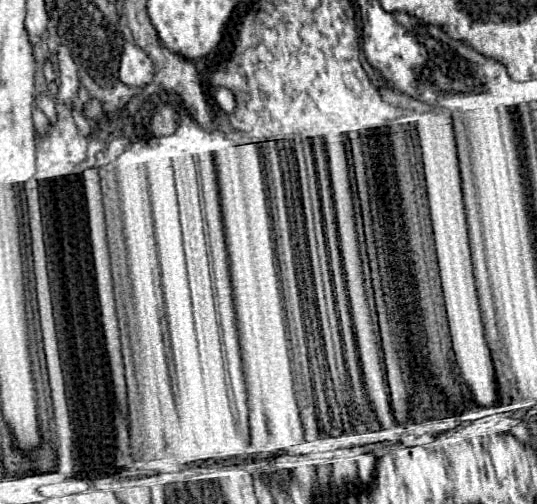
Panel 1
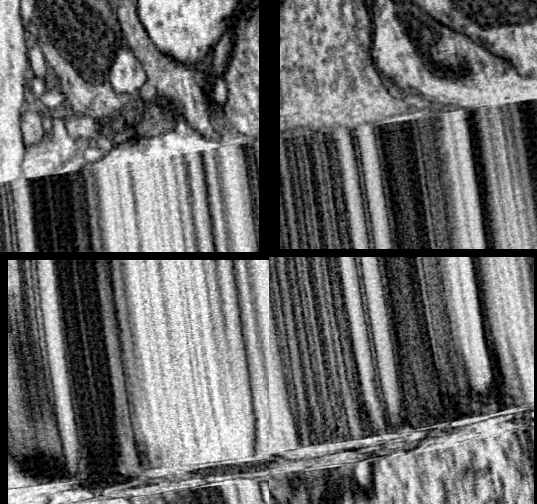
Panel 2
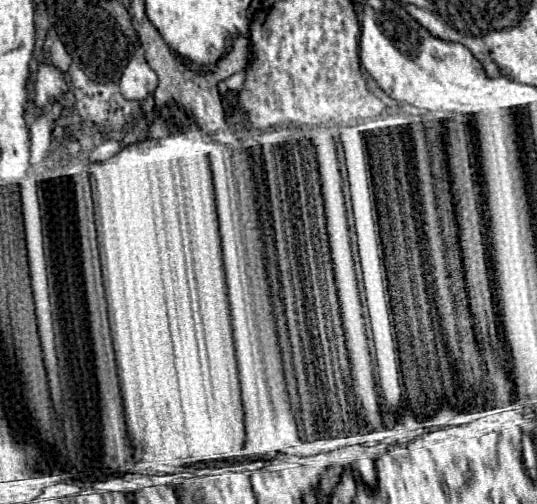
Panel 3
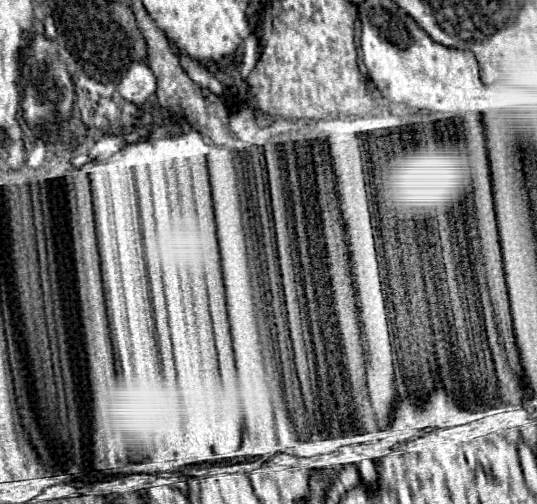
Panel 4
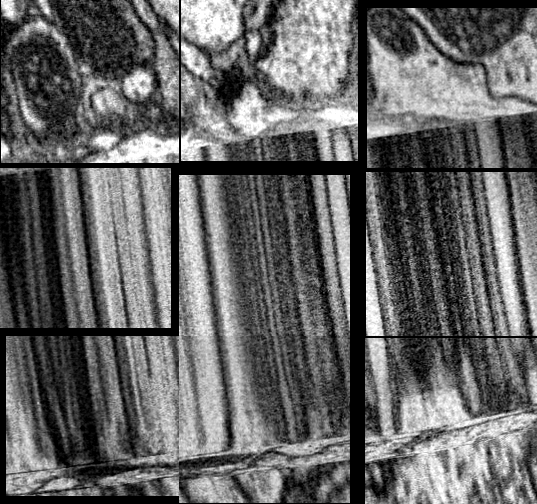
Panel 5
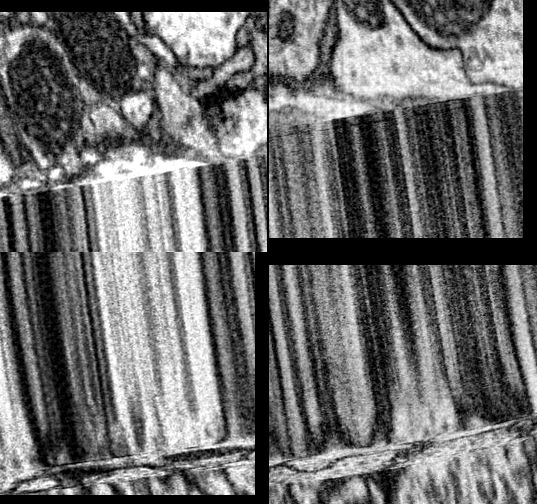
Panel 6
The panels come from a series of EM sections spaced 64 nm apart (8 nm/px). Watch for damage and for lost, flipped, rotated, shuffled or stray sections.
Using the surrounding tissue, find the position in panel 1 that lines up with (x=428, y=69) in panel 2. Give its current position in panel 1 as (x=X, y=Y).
(x=417, y=73)

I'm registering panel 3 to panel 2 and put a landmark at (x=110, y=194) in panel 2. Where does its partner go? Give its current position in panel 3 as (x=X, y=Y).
(x=120, y=195)

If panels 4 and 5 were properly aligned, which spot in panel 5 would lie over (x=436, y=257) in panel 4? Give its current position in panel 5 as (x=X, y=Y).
(x=443, y=261)

